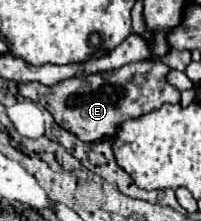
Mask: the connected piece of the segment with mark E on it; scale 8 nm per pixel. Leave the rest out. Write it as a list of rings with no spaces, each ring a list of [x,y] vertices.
[[[142,60],[126,64],[112,72],[78,76],[76,80],[54,84],[52,88],[36,82],[26,82],[20,86],[20,94],[24,98],[40,102],[54,116],[56,124],[72,132],[78,140],[86,144],[96,144],[102,138],[114,140],[116,128],[124,120],[140,118],[164,104],[178,104],[180,90],[166,80],[168,72],[170,66],[166,66],[162,60]]]

